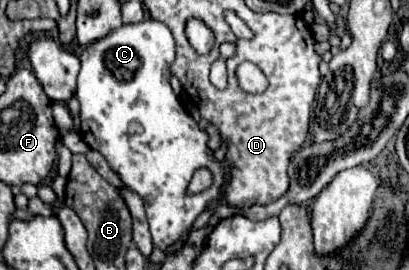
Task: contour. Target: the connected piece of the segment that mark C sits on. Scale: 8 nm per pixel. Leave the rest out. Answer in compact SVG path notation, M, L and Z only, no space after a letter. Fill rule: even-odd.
M146 18L136 24L122 24L120 28L114 28L108 36L88 44L78 58L82 64L76 86L82 118L80 136L92 150L100 150L106 156L112 170L118 172L120 180L130 190L142 196L154 246L166 250L190 228L196 216L204 212L208 202L218 200L220 188L224 184L224 170L222 164L212 158L212 150L208 148L208 134L200 130L198 122L194 122L190 114L186 114L170 88L170 66L176 58L174 36L164 22ZM202 166L212 172L214 182L204 192L188 194L188 182L192 180L192 174Z

